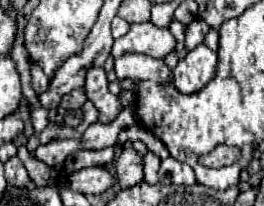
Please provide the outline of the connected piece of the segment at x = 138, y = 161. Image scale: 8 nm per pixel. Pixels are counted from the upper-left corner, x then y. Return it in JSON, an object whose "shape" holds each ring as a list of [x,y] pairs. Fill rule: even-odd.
{"shape":[[[124,148],[122,154],[116,160],[116,180],[120,188],[130,188],[136,186],[144,180],[142,174],[142,156],[136,154],[134,148]]]}

